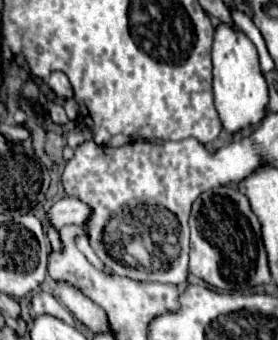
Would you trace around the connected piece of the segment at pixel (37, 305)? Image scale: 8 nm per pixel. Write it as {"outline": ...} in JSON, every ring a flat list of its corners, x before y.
{"outline":[[36,292,32,294,32,312,34,314,54,314,68,324,74,324,74,316,68,308,64,308,50,292]]}

